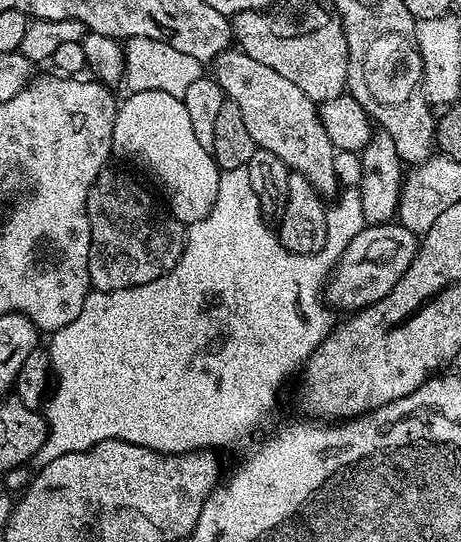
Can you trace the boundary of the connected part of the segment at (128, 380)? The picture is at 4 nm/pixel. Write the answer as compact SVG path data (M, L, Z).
M246 168L228 172L220 171L217 202L213 202L213 210L209 210L209 214L201 218L201 222L190 225L186 229L183 253L173 266L173 270L169 270L153 282L145 282L141 286L133 286L125 290L113 290L112 292L92 290L85 298L85 306L81 306L81 314L77 314L77 318L73 318L69 326L58 328L50 333L49 355L53 373L53 391L45 400L47 437L39 451L38 463L48 464L61 454L87 452L93 446L106 440L124 440L168 456L178 456L181 452L220 450L219 448L231 448L234 444L241 443L274 410L275 395L282 390L287 376L293 375L295 371L296 375L306 365L312 348L318 346L333 330L333 323L331 324L333 312L325 303L324 296L327 278L331 274L331 269L341 258L345 246L349 246L349 242L357 238L357 234L365 227L358 191L345 192L334 201L335 205L327 208L327 246L317 250L311 256L302 256L285 250L285 246L281 246L278 235L272 229L271 232L267 229L268 221L258 204L257 194L253 192L253 187L249 184L249 174Z

